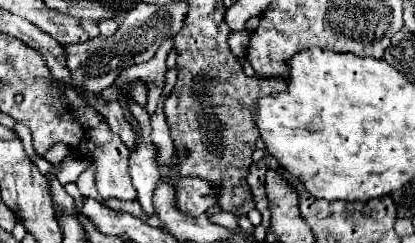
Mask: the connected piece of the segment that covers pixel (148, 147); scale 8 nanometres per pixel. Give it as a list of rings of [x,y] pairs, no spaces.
[[[134,100],[130,102],[130,110],[132,110],[132,116],[138,120],[140,130],[142,130],[142,134],[136,136],[138,146],[130,154],[130,176],[132,176],[134,188],[138,190],[138,202],[144,210],[144,214],[148,218],[152,218],[156,214],[152,196],[154,196],[154,188],[158,186],[160,172],[158,172],[158,166],[154,160],[154,146],[150,142],[150,132],[152,132],[150,116],[148,116],[146,108],[136,104]]]

